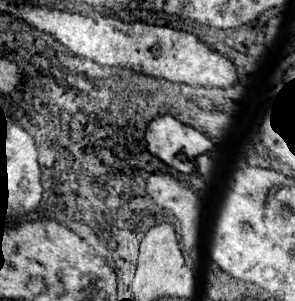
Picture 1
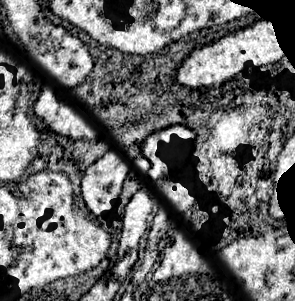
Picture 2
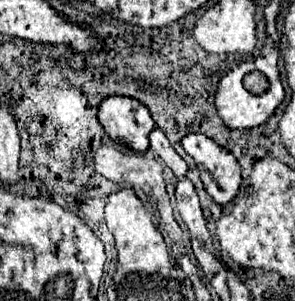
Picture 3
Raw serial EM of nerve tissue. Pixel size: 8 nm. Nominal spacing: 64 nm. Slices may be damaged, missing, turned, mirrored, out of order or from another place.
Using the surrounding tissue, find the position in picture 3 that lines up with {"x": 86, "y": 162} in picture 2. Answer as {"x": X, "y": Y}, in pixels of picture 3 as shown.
{"x": 236, "y": 151}

